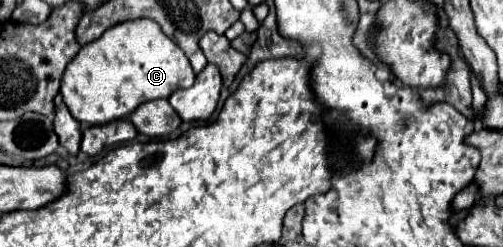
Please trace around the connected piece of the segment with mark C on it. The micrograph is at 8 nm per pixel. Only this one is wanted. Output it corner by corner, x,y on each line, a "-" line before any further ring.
131,19
107,29
99,41
83,45
61,77
61,95
79,123
103,125
129,117
141,103
169,99
177,89
189,89
195,73
187,55
151,19

